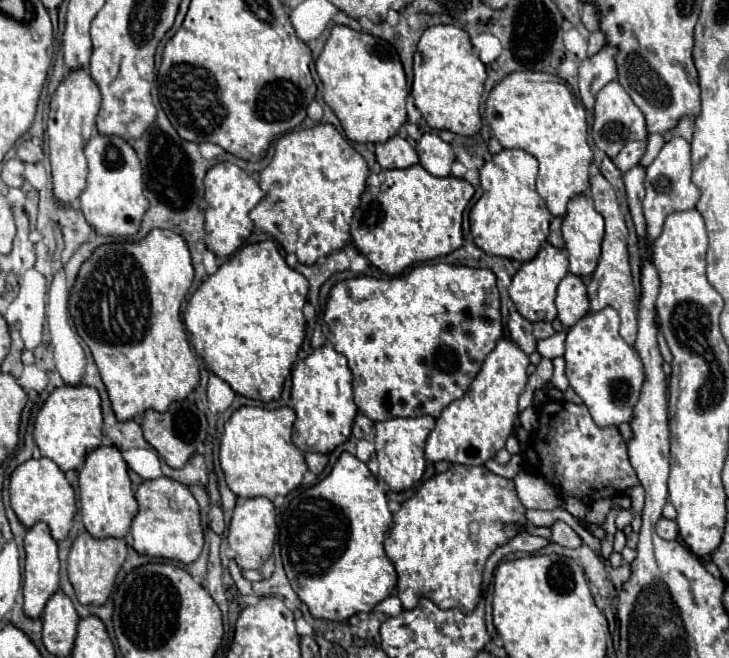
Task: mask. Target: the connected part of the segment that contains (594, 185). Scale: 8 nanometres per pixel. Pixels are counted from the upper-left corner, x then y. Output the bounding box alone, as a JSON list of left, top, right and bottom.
[587,173,637,345]

